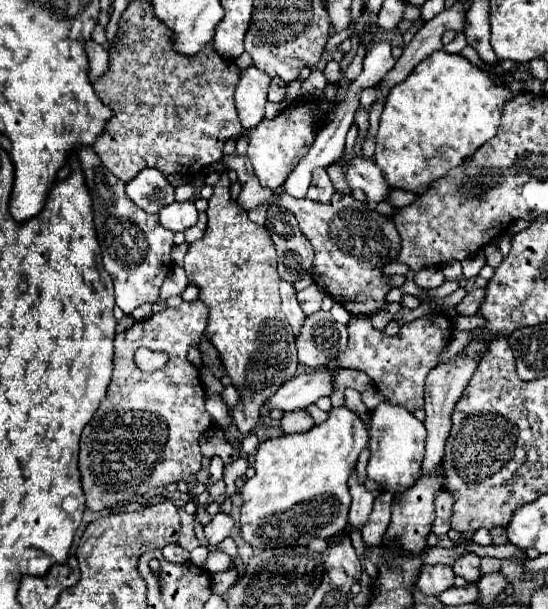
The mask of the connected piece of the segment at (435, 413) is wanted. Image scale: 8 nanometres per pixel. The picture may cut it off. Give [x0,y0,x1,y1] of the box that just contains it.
[421,351,481,475]

